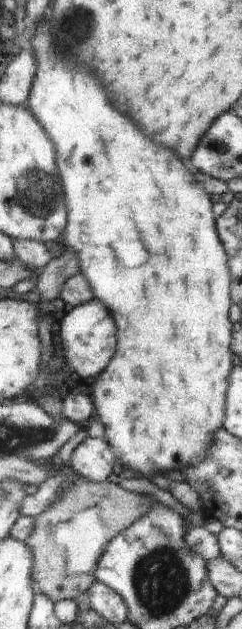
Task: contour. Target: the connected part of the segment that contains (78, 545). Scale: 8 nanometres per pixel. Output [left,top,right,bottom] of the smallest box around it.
[26,475,150,604]

